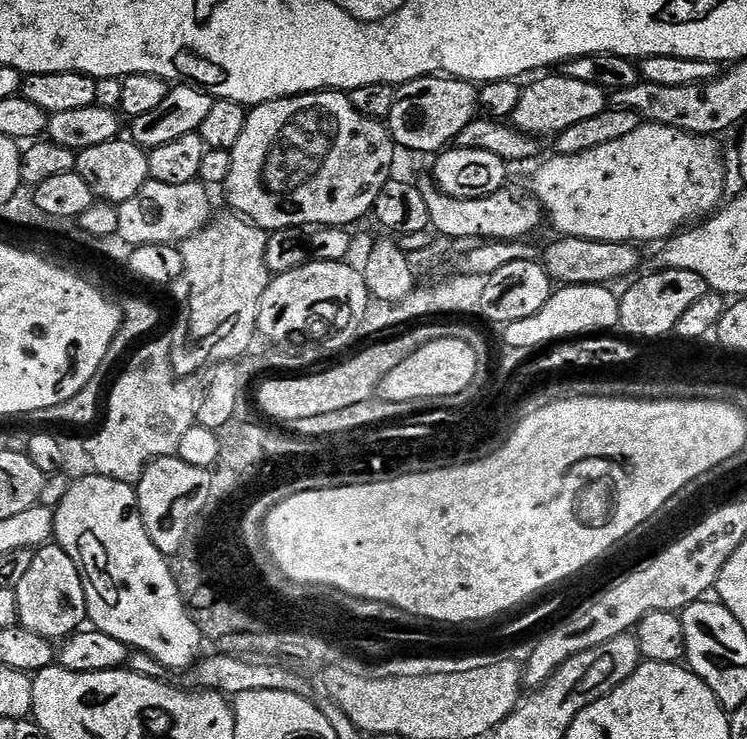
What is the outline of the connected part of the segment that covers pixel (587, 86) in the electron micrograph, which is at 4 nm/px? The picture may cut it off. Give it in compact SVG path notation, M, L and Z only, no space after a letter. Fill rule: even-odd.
M544 74L536 79L538 80L524 88L518 107L510 117L513 127L521 132L540 138L548 134L552 136L569 129L577 122L584 122L607 111L608 94L599 84L575 81L559 74Z

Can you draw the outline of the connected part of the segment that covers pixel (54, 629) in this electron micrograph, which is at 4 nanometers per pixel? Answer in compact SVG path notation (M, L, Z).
M49 542L33 551L30 571L16 587L19 627L53 642L63 641L85 627L88 603L80 568L59 544Z

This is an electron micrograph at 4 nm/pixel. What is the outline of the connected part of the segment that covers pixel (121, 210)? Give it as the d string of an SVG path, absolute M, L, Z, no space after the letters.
M149 179L126 203L118 207L118 236L126 243L171 244L179 246L186 238L198 234L213 219L209 189L199 182L171 184Z

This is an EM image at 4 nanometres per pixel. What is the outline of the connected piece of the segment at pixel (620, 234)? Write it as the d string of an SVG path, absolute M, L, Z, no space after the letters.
M642 122L634 134L626 134L626 138L618 138L618 142L606 142L606 146L586 150L586 154L549 155L549 160L533 174L530 192L544 209L547 223L552 223L561 237L576 236L579 240L637 246L652 244L655 240L664 242L685 226L703 221L721 207L725 199L724 160L716 143L715 139L706 136L692 136L677 128Z

